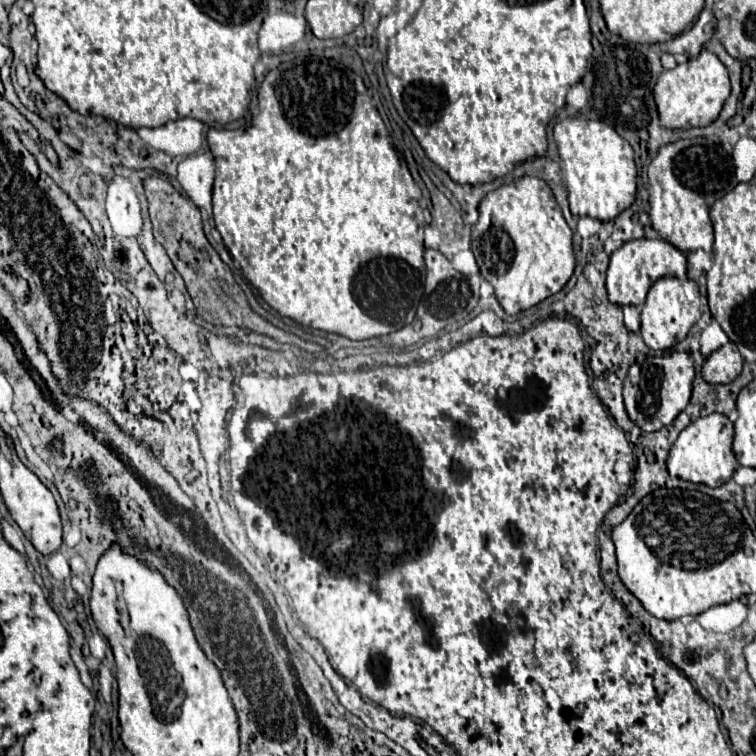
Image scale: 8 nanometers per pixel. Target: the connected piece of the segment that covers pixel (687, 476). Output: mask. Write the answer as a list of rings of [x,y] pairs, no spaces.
[[[714,412],[710,416],[698,418],[688,428],[684,428],[678,440],[672,444],[668,455],[669,475],[688,482],[700,482],[712,488],[728,482],[734,470],[740,466],[732,450],[732,436],[734,424],[728,420],[728,416]]]

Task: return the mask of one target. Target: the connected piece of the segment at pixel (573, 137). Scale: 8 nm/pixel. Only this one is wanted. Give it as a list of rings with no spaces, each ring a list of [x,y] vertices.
[[[566,118],[554,126],[560,168],[572,214],[590,216],[602,222],[616,218],[636,198],[636,166],[632,146],[618,132],[598,120]]]

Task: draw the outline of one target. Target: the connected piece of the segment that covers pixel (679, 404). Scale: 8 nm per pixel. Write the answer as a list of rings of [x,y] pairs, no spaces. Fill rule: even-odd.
[[[686,352],[666,356],[646,356],[644,362],[630,366],[624,380],[624,406],[630,420],[644,432],[656,432],[668,426],[690,402],[694,380],[694,360]]]

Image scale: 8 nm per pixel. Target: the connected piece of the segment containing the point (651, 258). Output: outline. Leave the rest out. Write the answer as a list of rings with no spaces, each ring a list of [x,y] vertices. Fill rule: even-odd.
[[[662,238],[630,240],[624,246],[620,246],[610,258],[608,276],[606,276],[608,300],[618,306],[628,306],[628,304],[642,306],[650,286],[664,276],[676,276],[676,278],[686,276],[686,254]]]

